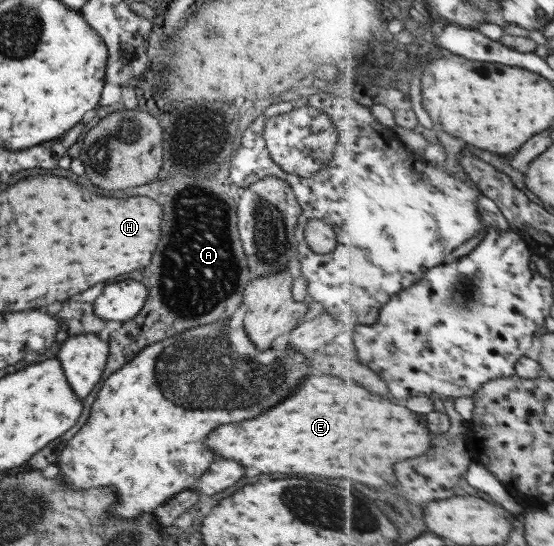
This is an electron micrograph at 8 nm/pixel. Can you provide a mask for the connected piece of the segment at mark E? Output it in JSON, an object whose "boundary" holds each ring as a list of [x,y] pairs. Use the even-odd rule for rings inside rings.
{"boundary":[[[320,375],[320,377],[306,377],[306,379],[302,379],[302,383],[300,383],[286,399],[282,399],[282,401],[276,403],[274,407],[262,411],[262,415],[256,415],[256,419],[246,419],[244,423],[238,423],[238,425],[232,423],[232,425],[216,427],[216,429],[208,435],[206,447],[208,447],[216,457],[222,455],[222,459],[232,459],[232,461],[236,461],[238,465],[258,469],[260,473],[296,473],[296,475],[308,475],[302,476],[301,478],[322,482],[325,482],[324,477],[330,477],[330,479],[346,479],[346,481],[352,481],[352,479],[354,479],[354,481],[366,483],[366,485],[370,485],[370,487],[384,487],[384,485],[388,485],[388,483],[396,483],[396,477],[394,477],[394,463],[404,461],[404,459],[410,459],[410,457],[424,455],[426,450],[432,449],[432,431],[428,428],[428,423],[427,415],[410,411],[410,409],[404,406],[403,402],[398,402],[398,405],[396,405],[396,403],[388,401],[387,398],[384,399],[384,397],[378,397],[378,395],[370,393],[368,389],[364,389],[364,387],[360,387],[360,385],[356,385],[356,383],[354,383],[354,385],[352,385],[352,383],[342,385],[342,379]]]}

